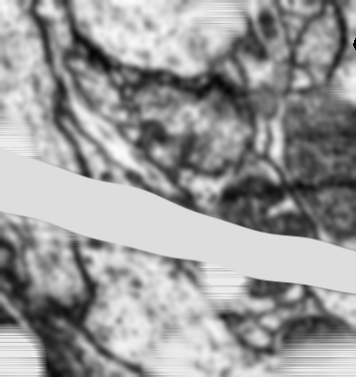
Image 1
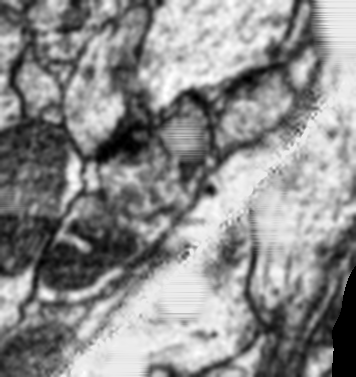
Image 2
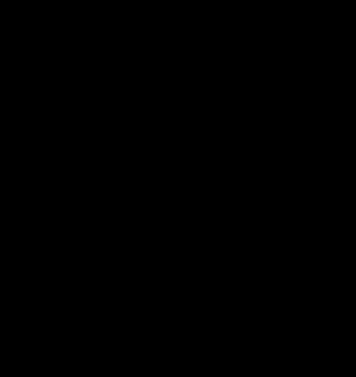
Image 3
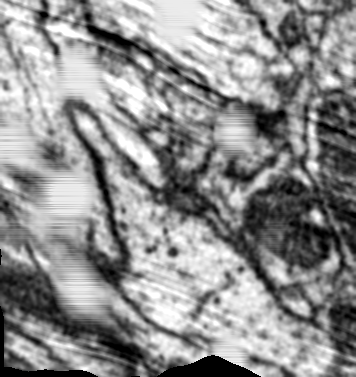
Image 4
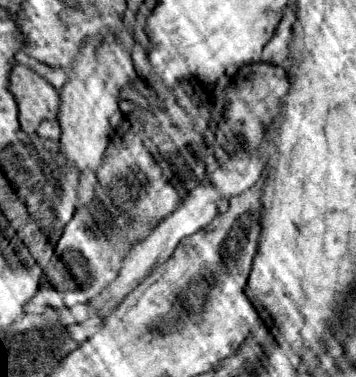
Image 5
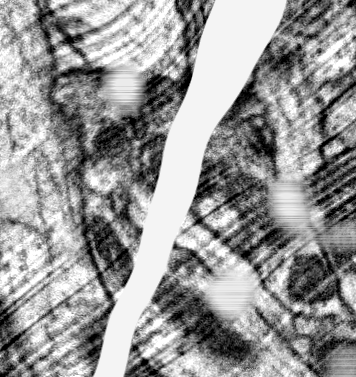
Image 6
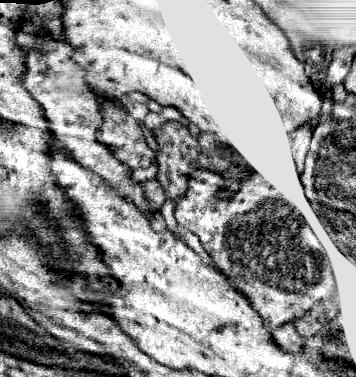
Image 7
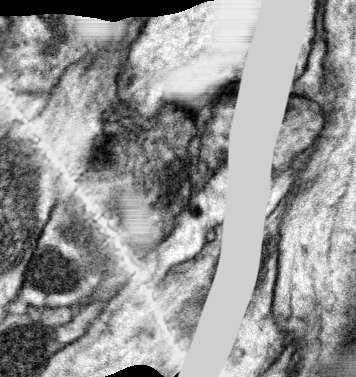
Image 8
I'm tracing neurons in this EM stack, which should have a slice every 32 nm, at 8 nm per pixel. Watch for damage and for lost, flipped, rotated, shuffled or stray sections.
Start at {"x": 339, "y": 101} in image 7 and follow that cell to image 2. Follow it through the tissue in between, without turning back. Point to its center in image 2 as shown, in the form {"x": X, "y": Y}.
{"x": 51, "y": 114}

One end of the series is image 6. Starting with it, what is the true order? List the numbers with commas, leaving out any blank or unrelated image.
6, 5, 8, 2, 1, 4, 7

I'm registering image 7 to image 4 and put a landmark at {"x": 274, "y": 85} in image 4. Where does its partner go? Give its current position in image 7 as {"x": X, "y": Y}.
{"x": 293, "y": 105}

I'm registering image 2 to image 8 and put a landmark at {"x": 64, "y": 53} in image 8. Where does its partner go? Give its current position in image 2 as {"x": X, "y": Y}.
{"x": 87, "y": 25}

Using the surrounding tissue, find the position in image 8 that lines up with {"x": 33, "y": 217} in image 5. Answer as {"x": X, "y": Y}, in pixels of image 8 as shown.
{"x": 9, "y": 217}

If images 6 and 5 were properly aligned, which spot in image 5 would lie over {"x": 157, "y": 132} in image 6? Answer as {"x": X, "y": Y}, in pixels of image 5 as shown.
{"x": 191, "y": 141}

